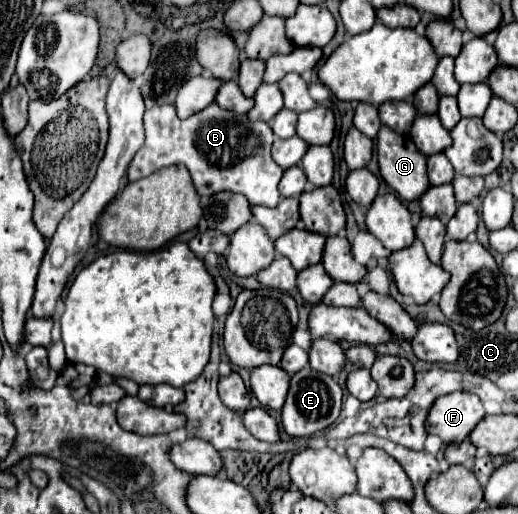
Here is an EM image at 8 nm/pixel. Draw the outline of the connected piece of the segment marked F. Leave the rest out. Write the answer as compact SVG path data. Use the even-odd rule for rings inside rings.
M455 391L435 401L429 411L427 431L441 437L443 443L461 443L469 437L479 421L485 419L483 403L477 395L467 391Z

